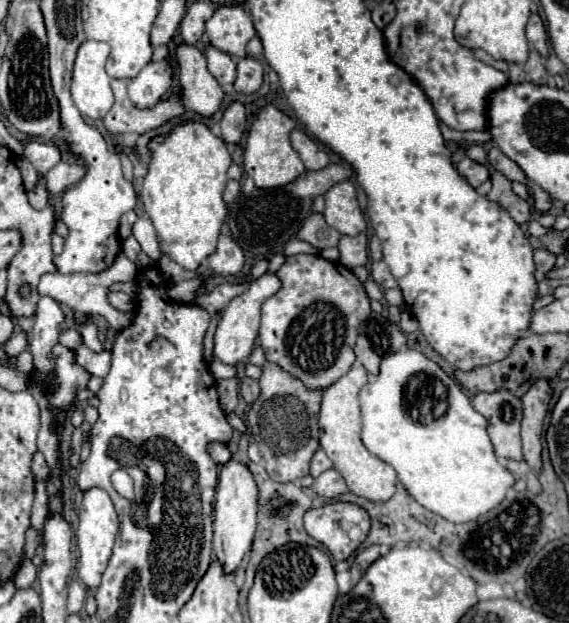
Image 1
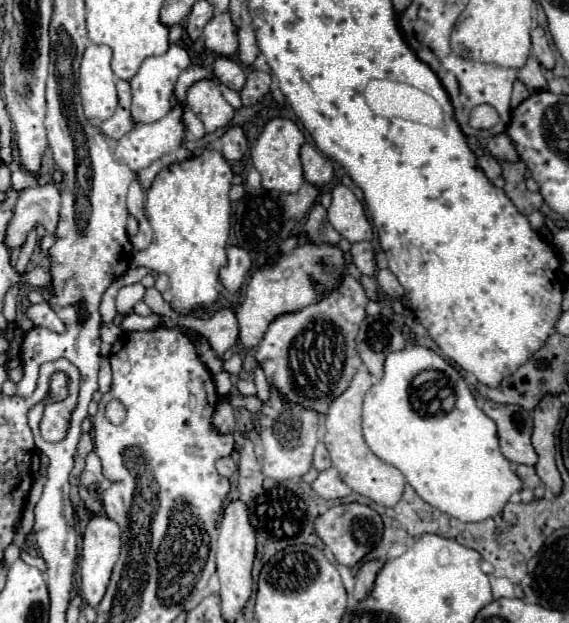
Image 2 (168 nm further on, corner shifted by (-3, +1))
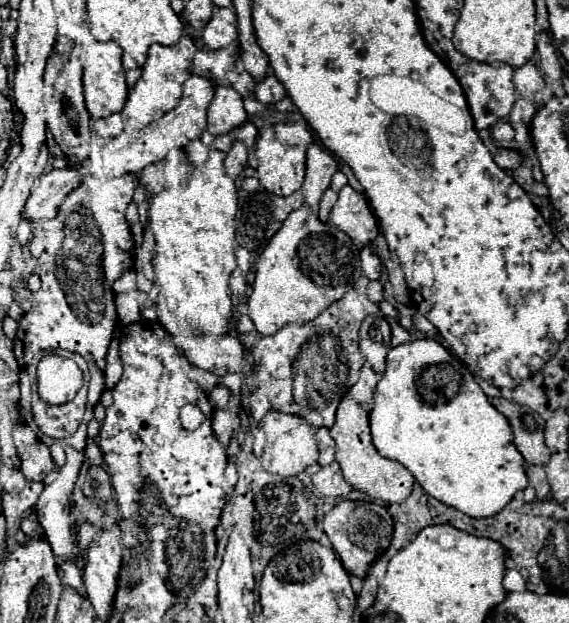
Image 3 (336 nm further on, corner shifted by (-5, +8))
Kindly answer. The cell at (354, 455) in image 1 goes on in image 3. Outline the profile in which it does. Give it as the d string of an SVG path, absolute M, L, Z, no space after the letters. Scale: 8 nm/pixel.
M364 366L360 370L358 382L340 400L340 406L336 412L336 422L330 428L330 436L336 442L336 462L340 464L344 480L352 488L356 488L372 498L378 498L382 502L388 502L388 504L402 504L412 492L414 476L400 462L380 456L370 440L368 414L372 408L372 394L374 394L376 382L378 382L378 374L374 370L370 370L368 366Z

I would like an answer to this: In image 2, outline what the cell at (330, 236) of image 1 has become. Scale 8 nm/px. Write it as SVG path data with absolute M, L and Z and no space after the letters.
M316 203L312 207L312 211L304 223L302 233L314 245L336 245L340 241L340 233L328 223L326 209L320 203Z

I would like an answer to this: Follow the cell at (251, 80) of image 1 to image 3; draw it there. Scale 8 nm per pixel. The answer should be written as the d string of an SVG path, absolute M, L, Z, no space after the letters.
M266 76L266 80L260 80L256 90L254 90L254 96L268 104L268 102L276 102L280 96L284 96L284 86L278 82L276 76Z

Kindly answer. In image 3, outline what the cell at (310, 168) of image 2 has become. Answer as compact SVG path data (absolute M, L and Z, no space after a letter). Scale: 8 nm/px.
M312 142L310 148L306 148L306 178L302 184L302 194L304 202L296 210L288 214L288 218L282 222L282 228L274 234L274 238L268 242L256 259L253 268L255 269L254 286L252 294L248 298L248 316L254 322L256 330L260 334L274 334L288 322L304 322L304 320L314 320L330 302L338 300L348 288L354 286L354 280L362 274L358 256L360 256L360 244L352 244L352 240L338 230L336 236L336 226L330 222L318 220L318 206L324 190L330 186L332 174L338 170L336 158L322 146Z

